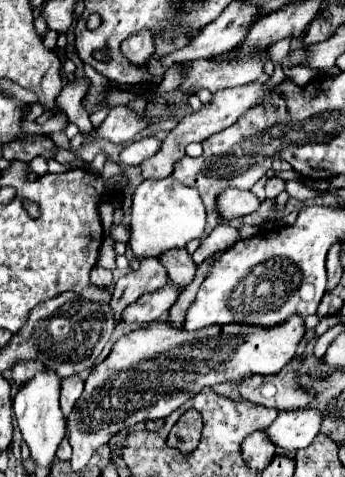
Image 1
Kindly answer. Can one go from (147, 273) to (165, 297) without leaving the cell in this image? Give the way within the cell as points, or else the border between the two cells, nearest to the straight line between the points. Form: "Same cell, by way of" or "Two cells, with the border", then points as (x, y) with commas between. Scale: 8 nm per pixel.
Two cells, with the border (118, 325), (120, 318), (123, 318), (123, 311), (129, 305), (132, 305), (145, 293), (163, 288), (163, 285), (166, 285), (170, 280)

